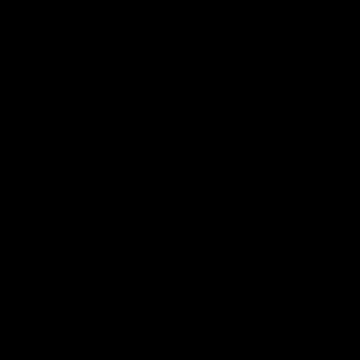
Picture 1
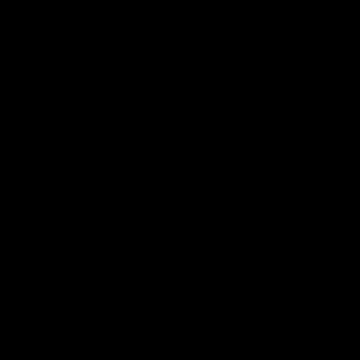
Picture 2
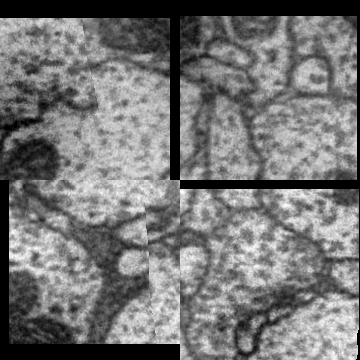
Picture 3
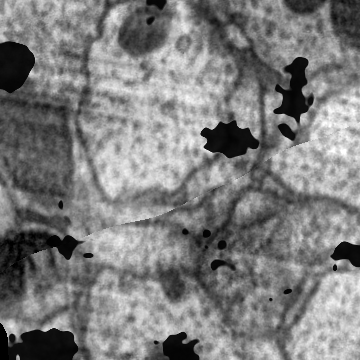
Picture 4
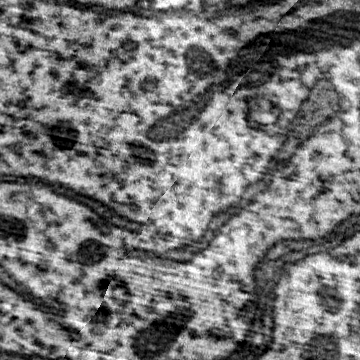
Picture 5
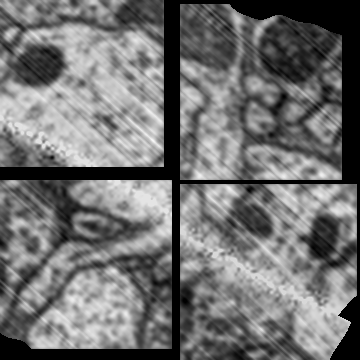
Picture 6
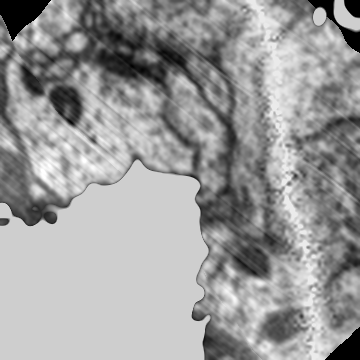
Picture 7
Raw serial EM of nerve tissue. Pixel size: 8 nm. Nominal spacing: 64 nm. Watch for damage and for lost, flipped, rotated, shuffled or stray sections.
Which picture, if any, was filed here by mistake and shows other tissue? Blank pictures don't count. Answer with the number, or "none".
5

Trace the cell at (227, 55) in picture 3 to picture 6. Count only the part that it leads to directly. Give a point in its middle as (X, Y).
(257, 86)

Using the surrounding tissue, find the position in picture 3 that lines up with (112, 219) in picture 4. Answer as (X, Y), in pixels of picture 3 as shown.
(220, 90)

